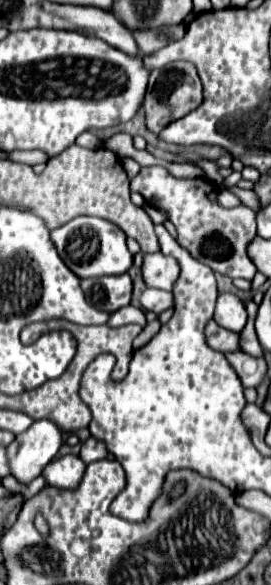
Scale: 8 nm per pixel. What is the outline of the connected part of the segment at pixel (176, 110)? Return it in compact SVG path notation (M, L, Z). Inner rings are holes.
M177 61L165 69L157 69L151 73L149 77L149 85L147 85L147 93L143 99L143 111L145 111L145 125L149 131L159 133L163 131L169 123L173 123L175 119L181 119L183 115L191 113L193 109L197 109L203 101L201 95L201 81L199 75L195 71L193 63L185 63L185 61Z

